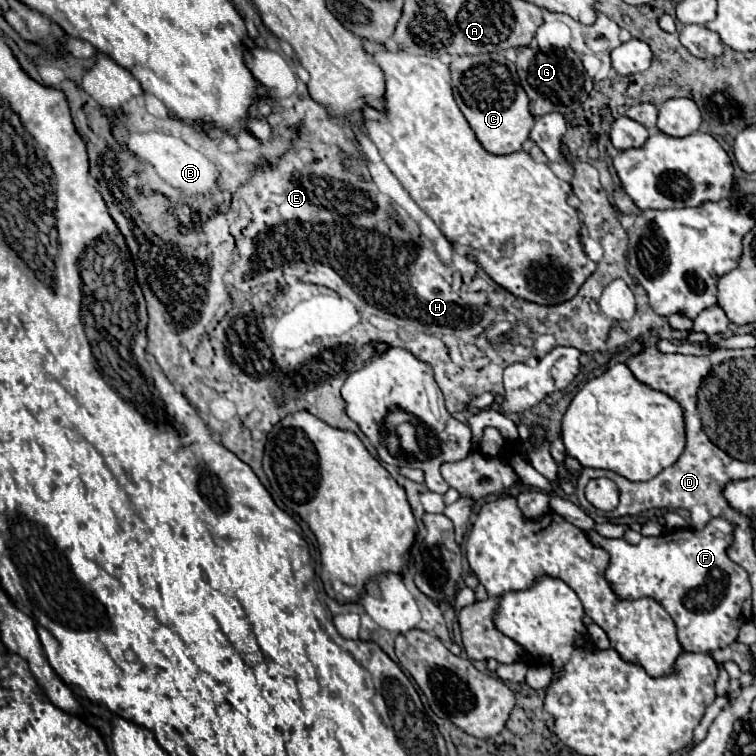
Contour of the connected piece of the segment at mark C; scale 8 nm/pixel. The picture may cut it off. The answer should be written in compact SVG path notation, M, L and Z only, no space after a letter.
M491 54L455 56L451 62L451 76L455 102L471 124L481 146L491 154L511 154L521 150L535 120L529 112L529 98L519 84L515 64L505 56L493 58Z

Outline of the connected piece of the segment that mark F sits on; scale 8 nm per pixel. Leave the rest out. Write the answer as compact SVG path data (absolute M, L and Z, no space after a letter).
M713 518L703 530L685 528L675 532L663 532L657 538L641 538L639 544L629 544L623 538L603 538L595 530L585 532L587 538L611 554L605 578L613 592L621 600L653 598L657 600L673 618L677 626L677 638L687 652L713 652L729 646L737 640L739 628L753 620L751 614L751 584L747 572L727 556L729 544L733 544L733 524L725 518Z

